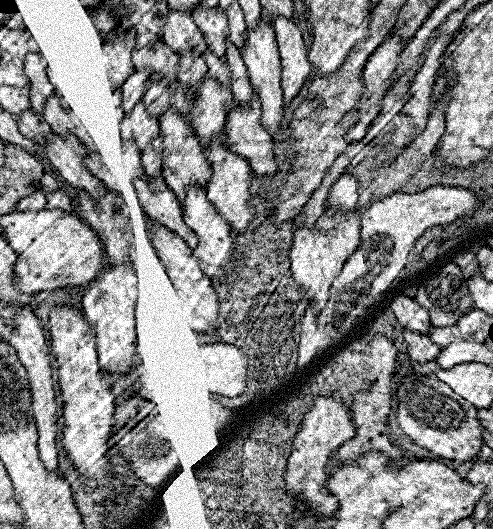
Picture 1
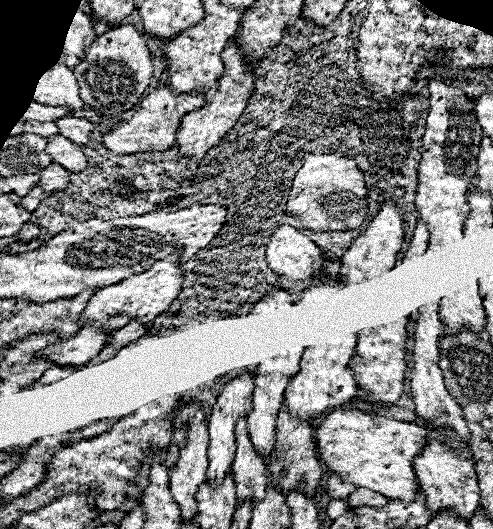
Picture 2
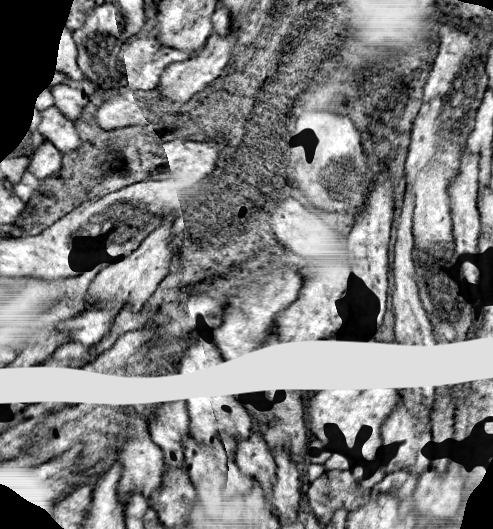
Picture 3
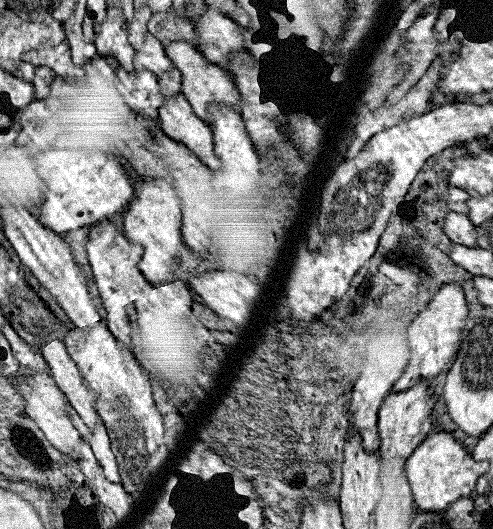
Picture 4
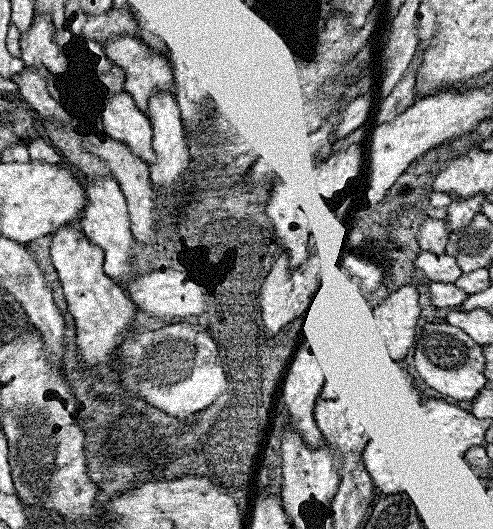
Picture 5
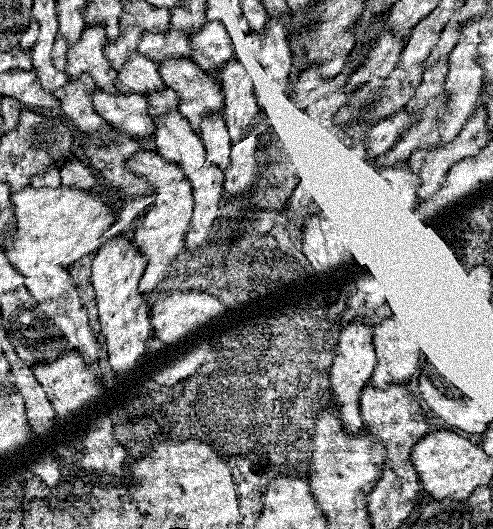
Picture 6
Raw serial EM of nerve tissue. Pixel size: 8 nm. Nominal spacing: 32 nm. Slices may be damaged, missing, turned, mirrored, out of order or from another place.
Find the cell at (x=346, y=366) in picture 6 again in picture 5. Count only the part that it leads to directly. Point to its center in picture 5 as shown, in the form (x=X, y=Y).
(x=306, y=374)

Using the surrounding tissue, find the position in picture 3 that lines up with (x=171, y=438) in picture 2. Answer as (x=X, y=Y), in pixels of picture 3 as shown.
(x=142, y=370)

